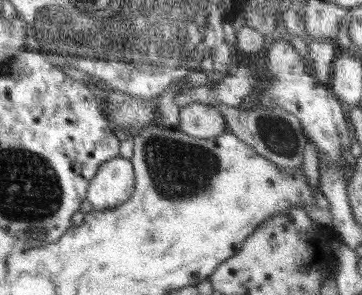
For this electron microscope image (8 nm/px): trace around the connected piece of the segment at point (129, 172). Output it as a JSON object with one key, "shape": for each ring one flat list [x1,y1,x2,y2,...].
{"shape":[[117,156,102,163,89,183,86,198,95,210,108,210,120,206,131,197,135,187,132,163]]}

